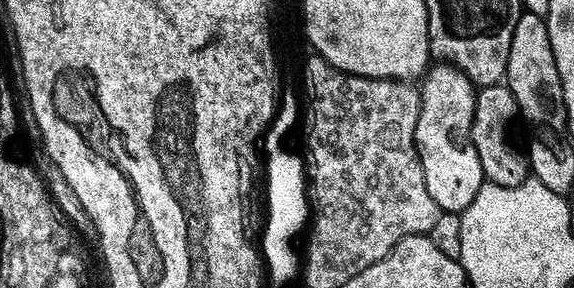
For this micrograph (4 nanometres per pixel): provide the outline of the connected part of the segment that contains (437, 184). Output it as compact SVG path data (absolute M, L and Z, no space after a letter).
M436 64L423 75L418 89L420 115L416 129L416 151L426 176L426 192L434 196L434 204L438 204L442 212L460 214L470 200L478 196L478 188L482 188L486 181L478 152L472 143L477 87L455 66Z

